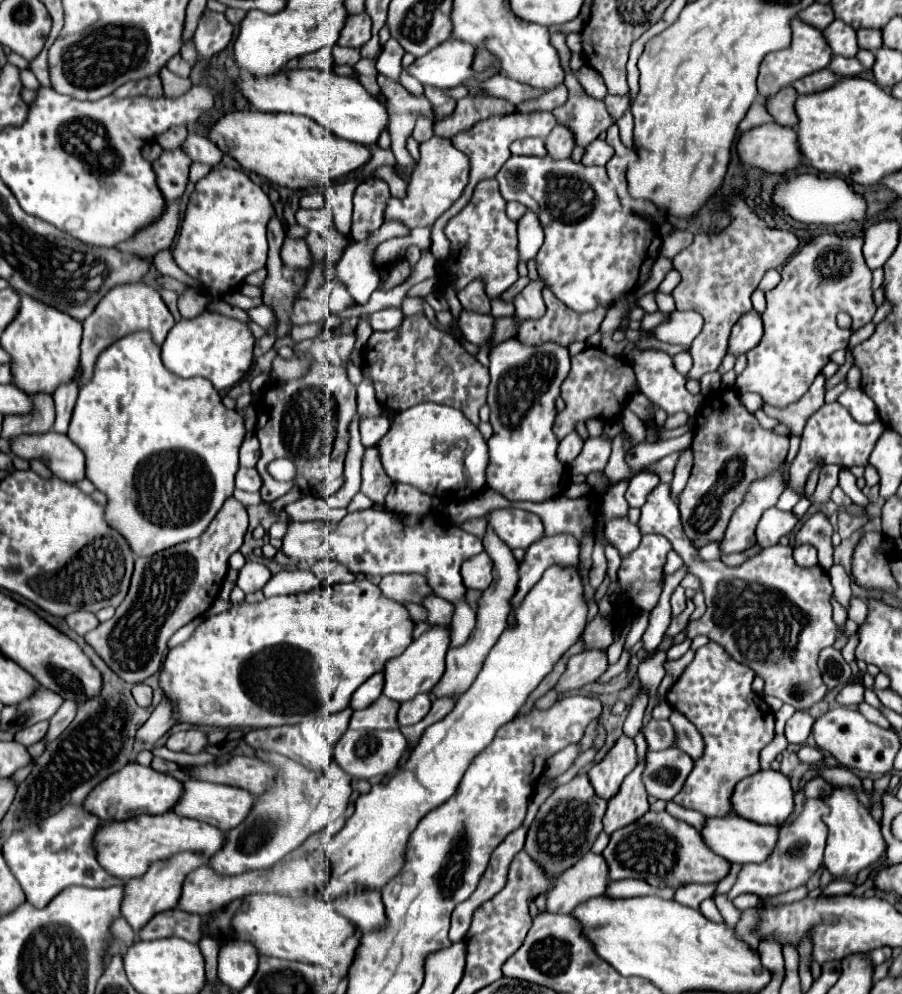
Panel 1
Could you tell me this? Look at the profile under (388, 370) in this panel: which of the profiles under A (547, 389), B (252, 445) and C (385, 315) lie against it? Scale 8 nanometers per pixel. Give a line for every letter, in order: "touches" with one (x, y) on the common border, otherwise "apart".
A: touches (487, 386)
B: apart
C: touches (390, 329)

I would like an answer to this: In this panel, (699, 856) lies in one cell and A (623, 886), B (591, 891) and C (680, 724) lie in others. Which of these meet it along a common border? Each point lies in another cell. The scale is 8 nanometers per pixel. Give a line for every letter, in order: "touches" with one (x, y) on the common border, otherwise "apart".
A: touches (644, 881)
B: touches (607, 867)
C: apart

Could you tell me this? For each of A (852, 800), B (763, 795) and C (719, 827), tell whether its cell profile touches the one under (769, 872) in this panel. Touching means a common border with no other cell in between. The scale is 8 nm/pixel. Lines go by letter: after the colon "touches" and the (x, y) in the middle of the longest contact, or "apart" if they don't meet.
A: touches (827, 829)
B: touches (789, 820)
C: touches (771, 852)

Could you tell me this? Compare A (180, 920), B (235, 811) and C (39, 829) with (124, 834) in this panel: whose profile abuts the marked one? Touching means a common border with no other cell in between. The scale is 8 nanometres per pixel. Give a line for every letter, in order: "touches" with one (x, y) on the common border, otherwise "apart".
A: apart
B: touches (199, 821)
C: touches (99, 861)

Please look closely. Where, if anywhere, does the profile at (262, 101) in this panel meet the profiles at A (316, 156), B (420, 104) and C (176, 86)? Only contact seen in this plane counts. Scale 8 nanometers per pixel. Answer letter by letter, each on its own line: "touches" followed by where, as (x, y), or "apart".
A: touches (315, 121)
B: touches (387, 115)
C: apart

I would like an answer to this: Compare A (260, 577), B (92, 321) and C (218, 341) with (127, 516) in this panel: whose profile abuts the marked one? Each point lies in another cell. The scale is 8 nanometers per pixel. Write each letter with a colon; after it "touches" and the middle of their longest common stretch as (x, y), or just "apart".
A: apart
B: touches (115, 341)
C: touches (182, 377)

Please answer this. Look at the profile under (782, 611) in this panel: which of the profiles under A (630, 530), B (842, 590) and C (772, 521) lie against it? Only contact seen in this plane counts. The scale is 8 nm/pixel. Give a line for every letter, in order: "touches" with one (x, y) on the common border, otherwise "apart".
A: touches (639, 529)
B: touches (830, 582)
C: touches (770, 546)

